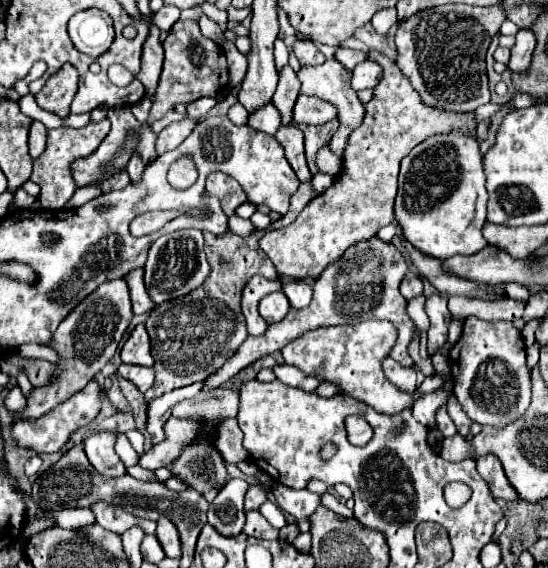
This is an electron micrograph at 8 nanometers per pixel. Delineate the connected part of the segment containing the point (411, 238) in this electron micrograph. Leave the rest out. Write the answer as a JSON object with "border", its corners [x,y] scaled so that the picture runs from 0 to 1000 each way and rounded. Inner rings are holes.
{"border":[[[836,236],[785,239],[781,246],[752,261],[752,268],[734,282],[726,345],[719,359],[719,391],[730,398],[734,415],[777,451],[807,458],[832,447],[861,451],[865,444],[891,433],[891,426],[880,415],[880,398],[887,391],[887,356],[891,356],[883,320],[887,313],[880,296],[880,271],[869,243],[861,239],[839,243]]]}

